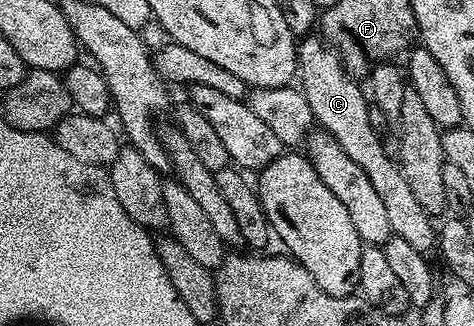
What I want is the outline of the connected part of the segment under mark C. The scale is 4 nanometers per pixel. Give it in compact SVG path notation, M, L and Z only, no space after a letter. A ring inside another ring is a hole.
M322 36L314 37L303 37L297 43L296 57L300 89L308 100L308 108L312 108L315 123L334 137L336 144L340 144L340 148L348 152L351 160L356 160L356 164L364 168L368 180L372 180L372 188L376 188L380 201L388 211L391 235L400 240L408 240L412 248L416 248L421 254L429 255L436 246L435 219L426 214L424 208L420 208L420 203L412 193L412 188L408 188L397 161L391 155L390 158L386 155L386 146L382 143L383 135L374 132L372 124L368 124L371 103L368 101L367 91L357 86L359 83L343 66L335 47Z

